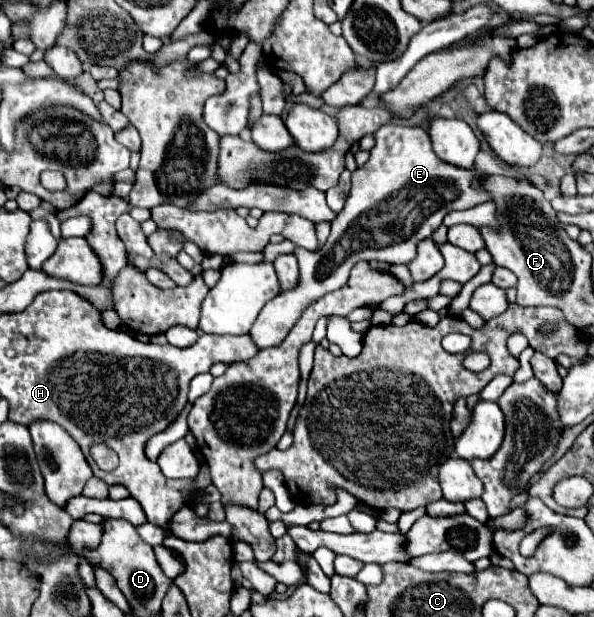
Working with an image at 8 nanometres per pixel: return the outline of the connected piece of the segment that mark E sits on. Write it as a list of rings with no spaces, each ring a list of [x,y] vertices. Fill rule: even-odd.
[[[381,126],[375,132],[371,158],[353,172],[351,194],[345,208],[333,220],[325,246],[315,252],[295,248],[293,254],[299,260],[299,282],[295,288],[279,292],[263,306],[251,328],[255,344],[259,348],[281,344],[307,306],[347,284],[349,272],[359,260],[409,264],[415,258],[417,244],[423,238],[433,236],[449,210],[465,210],[489,200],[485,192],[471,188],[471,180],[477,176],[477,170],[455,168],[453,164],[443,162],[431,150],[429,134],[423,128]]]

